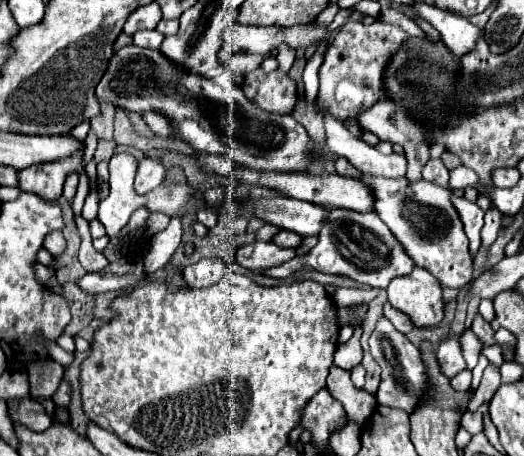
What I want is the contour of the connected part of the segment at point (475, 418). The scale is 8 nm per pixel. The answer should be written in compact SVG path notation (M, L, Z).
M482 405L475 412L466 410L461 419L461 427L466 428L470 434L476 434L476 432L482 432L484 430L483 414L487 411L488 407Z

